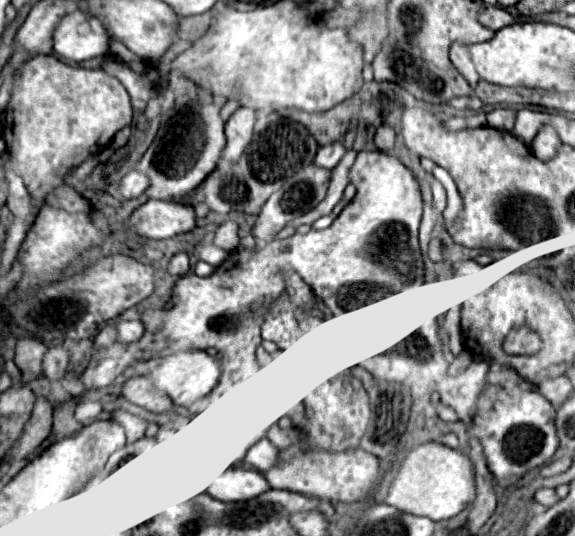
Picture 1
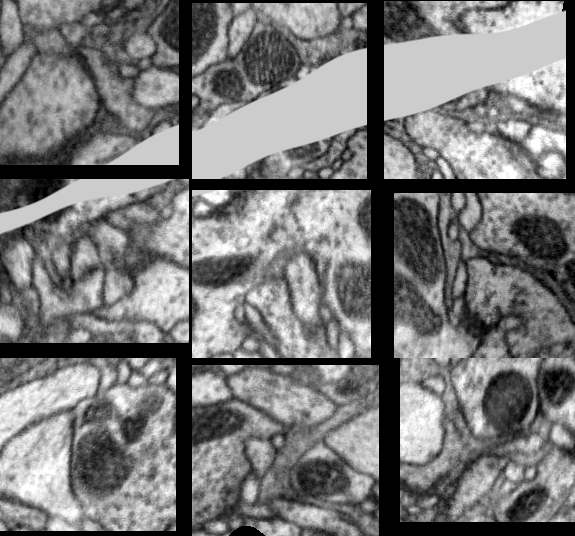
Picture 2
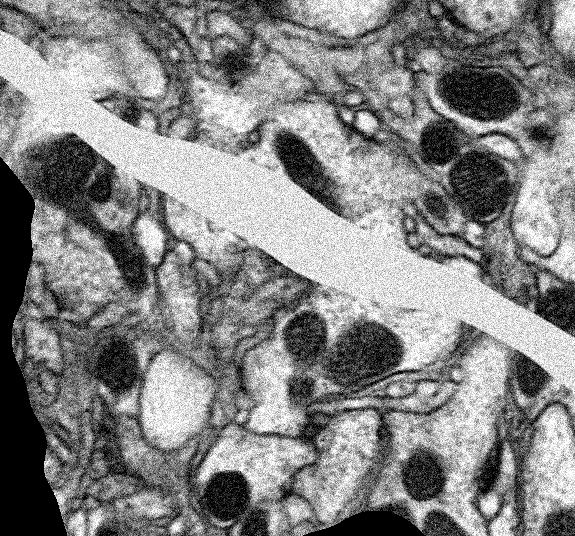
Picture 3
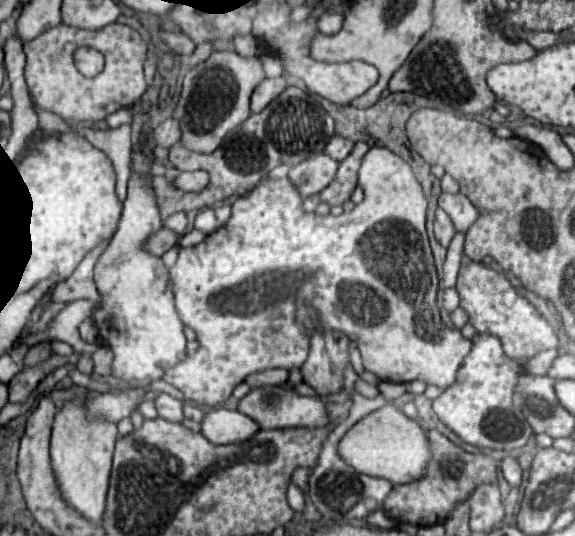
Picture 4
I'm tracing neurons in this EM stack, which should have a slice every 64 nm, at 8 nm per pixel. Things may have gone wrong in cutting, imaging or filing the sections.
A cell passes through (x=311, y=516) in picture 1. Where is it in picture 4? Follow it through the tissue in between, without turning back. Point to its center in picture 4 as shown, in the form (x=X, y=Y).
(x=296, y=500)

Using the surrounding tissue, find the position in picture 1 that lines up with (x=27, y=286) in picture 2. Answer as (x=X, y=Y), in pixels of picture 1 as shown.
(x=38, y=377)

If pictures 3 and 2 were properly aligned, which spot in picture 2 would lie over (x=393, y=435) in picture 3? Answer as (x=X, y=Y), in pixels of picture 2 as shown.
(x=500, y=252)

